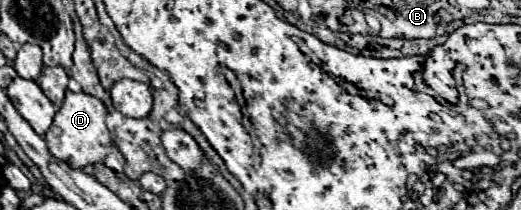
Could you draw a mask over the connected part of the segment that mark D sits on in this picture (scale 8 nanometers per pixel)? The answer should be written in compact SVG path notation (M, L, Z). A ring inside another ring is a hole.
M66 92L62 108L56 112L52 128L46 132L44 140L48 144L48 150L60 158L66 160L74 168L84 168L88 164L102 164L104 158L112 152L112 138L106 128L106 118L108 110L106 106L96 100L94 96L88 96L84 92Z

